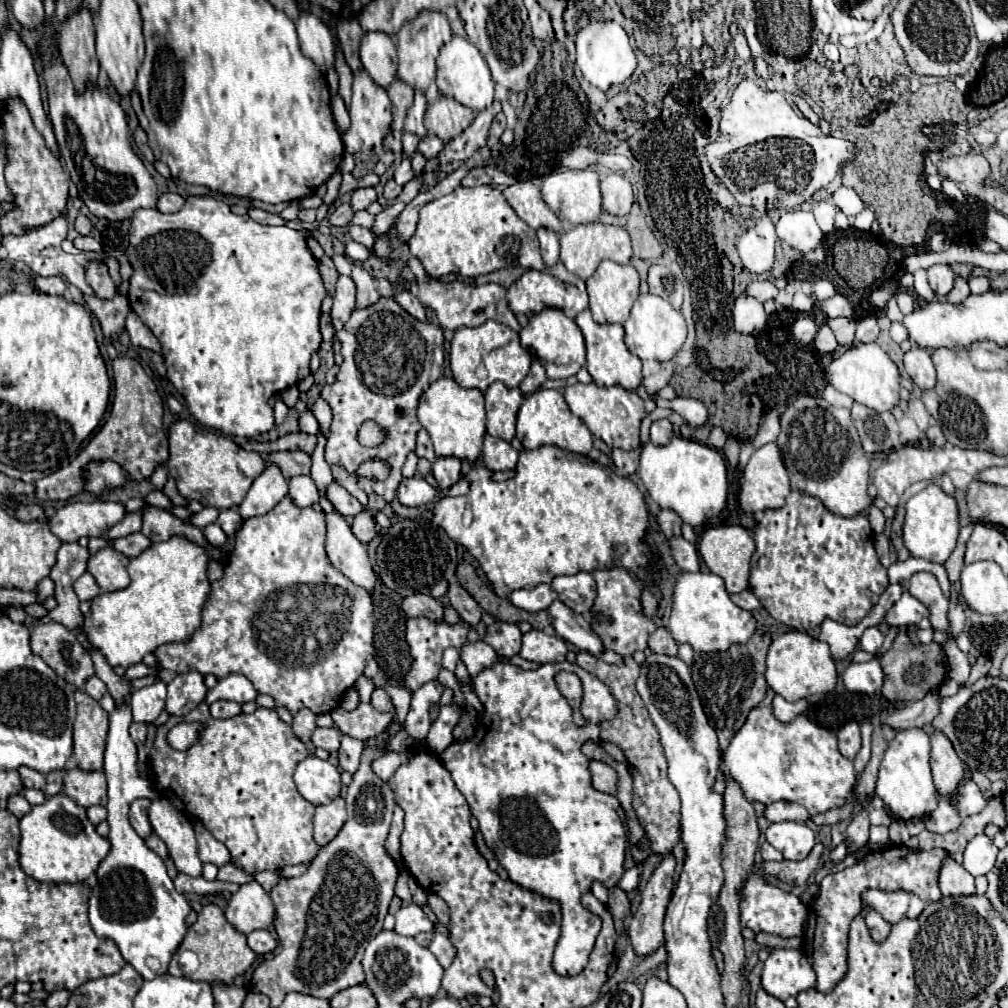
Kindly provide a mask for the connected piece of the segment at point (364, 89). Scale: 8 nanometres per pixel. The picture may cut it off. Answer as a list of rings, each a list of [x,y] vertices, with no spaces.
[[[364,70],[354,74],[352,92],[354,94],[352,94],[352,106],[350,106],[350,128],[342,134],[344,148],[348,154],[366,152],[366,150],[372,150],[374,146],[382,144],[382,140],[388,134],[390,124],[392,124],[392,106],[390,106],[390,98],[388,98],[386,90],[376,86]]]

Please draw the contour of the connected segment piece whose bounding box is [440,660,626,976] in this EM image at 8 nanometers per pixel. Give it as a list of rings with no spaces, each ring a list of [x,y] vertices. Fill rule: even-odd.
[[[568,660],[542,664],[536,670],[522,670],[510,662],[496,662],[474,678],[474,692],[484,704],[484,714],[478,718],[478,730],[466,742],[452,742],[440,754],[440,760],[452,774],[456,788],[468,800],[474,818],[480,822],[480,832],[486,840],[486,846],[496,854],[500,866],[506,868],[508,878],[520,888],[532,890],[560,904],[562,934],[554,952],[554,970],[562,976],[576,976],[584,970],[600,932],[600,918],[582,908],[580,896],[590,892],[590,886],[596,880],[606,888],[612,888],[624,872],[626,826],[618,816],[620,802],[616,796],[592,788],[592,774],[588,770],[590,758],[580,752],[586,740],[600,736],[600,724],[604,720],[612,720],[618,714],[618,702],[604,682],[582,670],[578,664],[570,664]],[[560,670],[576,672],[582,680],[584,696],[580,712],[586,720],[584,726],[574,724],[572,706],[556,688],[554,676]]]

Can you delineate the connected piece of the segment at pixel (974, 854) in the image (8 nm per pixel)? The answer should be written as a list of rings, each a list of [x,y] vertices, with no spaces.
[[[978,834],[968,842],[962,864],[972,876],[982,876],[992,870],[996,862],[996,854],[998,848],[992,844],[992,838],[988,838],[986,834]]]

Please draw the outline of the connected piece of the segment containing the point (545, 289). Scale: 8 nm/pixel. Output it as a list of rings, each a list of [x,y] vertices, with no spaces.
[[[528,270],[524,272],[510,288],[508,288],[508,304],[512,308],[512,312],[516,314],[520,326],[528,326],[528,322],[532,320],[532,316],[536,316],[540,310],[544,308],[558,308],[564,314],[568,314],[568,318],[576,318],[578,312],[582,312],[584,308],[588,308],[588,302],[584,298],[580,298],[580,292],[574,284],[566,284],[550,274],[538,272],[538,270]]]

